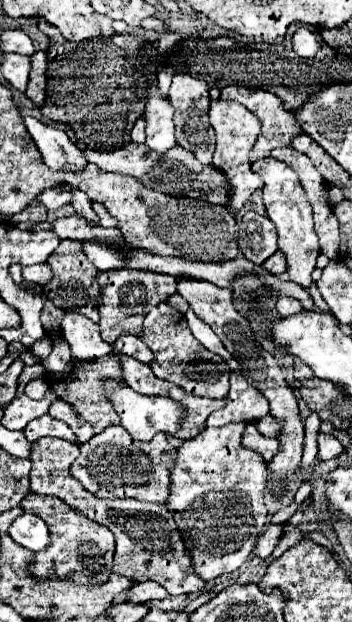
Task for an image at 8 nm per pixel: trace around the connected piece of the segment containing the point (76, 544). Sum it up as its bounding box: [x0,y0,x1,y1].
[20,492,114,586]

